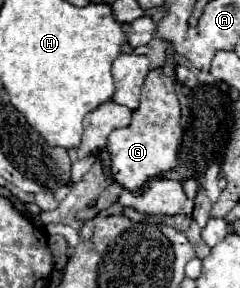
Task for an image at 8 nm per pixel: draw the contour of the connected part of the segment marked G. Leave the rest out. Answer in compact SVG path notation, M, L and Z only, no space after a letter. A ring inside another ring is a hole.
M152 69L142 85L142 97L138 109L132 113L128 127L114 129L108 137L106 151L110 153L110 171L114 181L118 181L128 191L138 191L146 181L176 167L178 145L182 139L180 127L180 103L176 97L176 83L164 75L164 69Z

